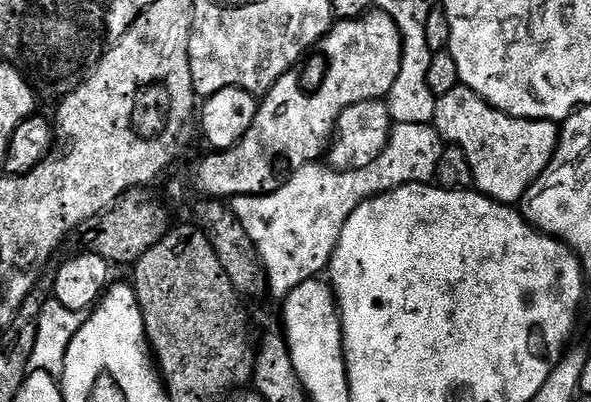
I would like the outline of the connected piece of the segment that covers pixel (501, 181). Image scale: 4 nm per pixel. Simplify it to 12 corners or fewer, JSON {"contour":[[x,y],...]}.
{"contour":[[464,85],[433,123],[481,194],[517,205],[556,153],[558,124],[515,119]]}

